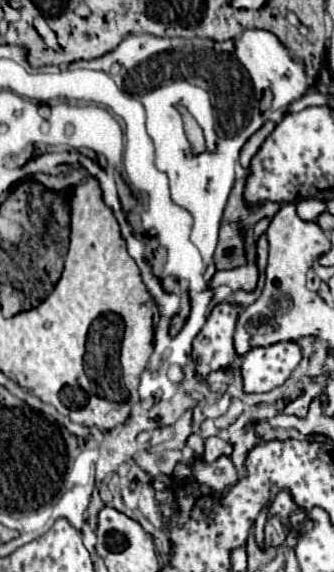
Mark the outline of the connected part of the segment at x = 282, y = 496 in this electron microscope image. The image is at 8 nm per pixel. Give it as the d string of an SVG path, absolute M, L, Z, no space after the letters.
M287 490L280 491L270 504L269 515L277 515L282 520L285 530L288 530L288 516L294 509L294 501Z

